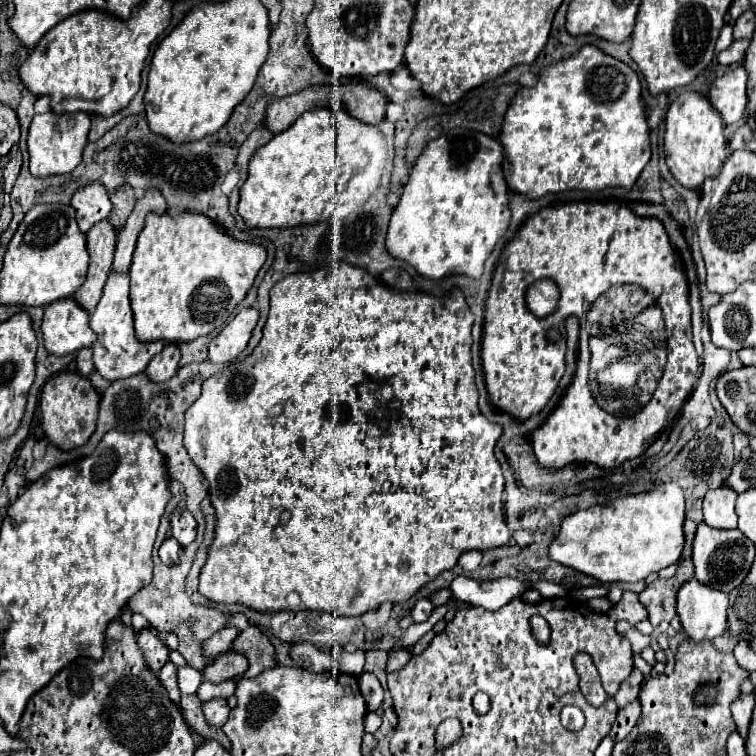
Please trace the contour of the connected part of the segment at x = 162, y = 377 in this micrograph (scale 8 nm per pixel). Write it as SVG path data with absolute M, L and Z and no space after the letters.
M165 345L165 349L153 357L153 361L147 367L147 377L155 383L165 383L169 381L179 367L179 359L181 359L181 351L177 345Z

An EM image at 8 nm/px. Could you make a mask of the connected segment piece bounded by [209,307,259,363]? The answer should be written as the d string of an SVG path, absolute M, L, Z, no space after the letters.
M255 307L241 309L231 323L211 341L209 361L213 363L231 363L249 343L251 331L255 329L259 311Z

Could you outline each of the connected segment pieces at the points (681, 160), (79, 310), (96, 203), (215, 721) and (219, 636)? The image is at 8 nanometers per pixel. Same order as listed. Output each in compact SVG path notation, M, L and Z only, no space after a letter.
M683 91L671 105L665 117L665 159L673 177L689 189L699 189L707 177L713 177L727 155L723 135L723 119L711 107L707 95L699 91Z
M71 297L45 307L41 331L45 349L53 355L77 353L83 347L91 347L97 339L89 327L89 313Z
M93 181L75 191L71 205L77 209L77 225L83 233L87 233L95 223L107 219L111 211L109 193L99 181Z
M211 699L203 703L203 713L211 725L223 725L231 713L231 707L227 705L227 699Z
M223 627L219 633L215 633L213 637L209 637L205 643L203 643L203 653L205 657L213 659L217 657L219 653L225 653L231 649L233 641L237 639L239 635L239 629L237 627Z

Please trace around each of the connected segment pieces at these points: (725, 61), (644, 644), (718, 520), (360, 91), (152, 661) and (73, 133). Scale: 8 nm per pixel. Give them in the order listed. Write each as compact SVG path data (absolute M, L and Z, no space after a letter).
M749 39L733 41L727 51L723 51L723 53L717 55L717 59L719 59L719 63L725 65L725 67L729 67L729 65L741 65L743 59L745 59L747 47L749 47Z
M619 621L619 625L616 625L616 629L621 635L625 635L629 641L631 641L631 649L633 649L633 657L641 655L643 649L647 649L651 645L651 637L647 635L641 635L635 627L627 625L625 621Z
M731 487L707 491L703 499L703 521L717 529L737 529L735 499L737 493Z
M349 83L339 89L339 97L343 97L343 109L363 123L377 125L385 119L387 97L369 85Z
M141 629L137 633L137 643L145 653L145 661L149 669L159 675L161 667L169 661L169 647L163 643L163 639L153 631L153 629Z
M47 111L43 115L35 115L29 127L29 137L27 137L27 147L29 147L29 157L31 157L31 163L29 163L31 175L49 177L49 175L59 175L59 173L69 173L71 169L75 169L75 165L79 165L79 157L87 143L89 127L91 127L89 113L75 113L75 115L65 117L65 113L57 115L55 111Z

